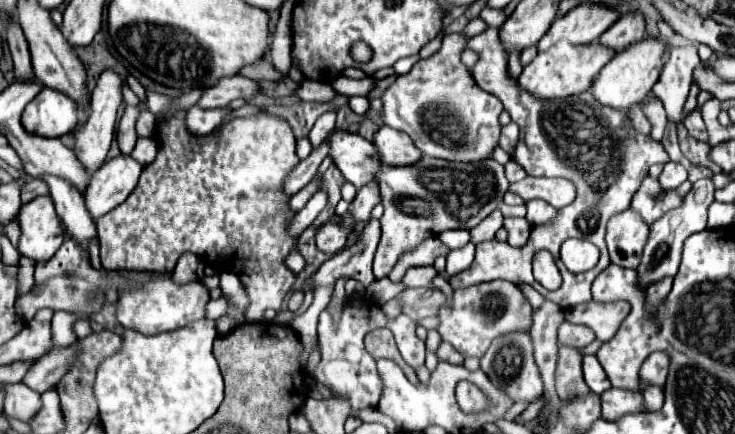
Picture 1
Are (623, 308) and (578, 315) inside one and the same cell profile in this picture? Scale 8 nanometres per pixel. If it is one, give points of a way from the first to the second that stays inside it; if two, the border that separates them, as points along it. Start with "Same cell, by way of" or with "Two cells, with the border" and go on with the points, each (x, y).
Same cell, by way of (590, 317)

